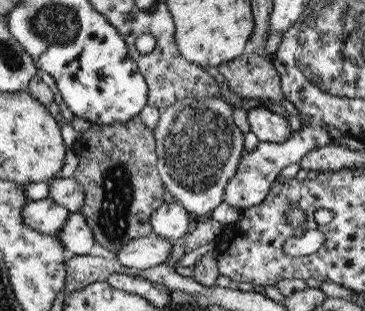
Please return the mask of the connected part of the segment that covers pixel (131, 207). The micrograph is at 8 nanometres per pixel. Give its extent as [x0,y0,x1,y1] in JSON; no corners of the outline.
[73,116,165,253]

